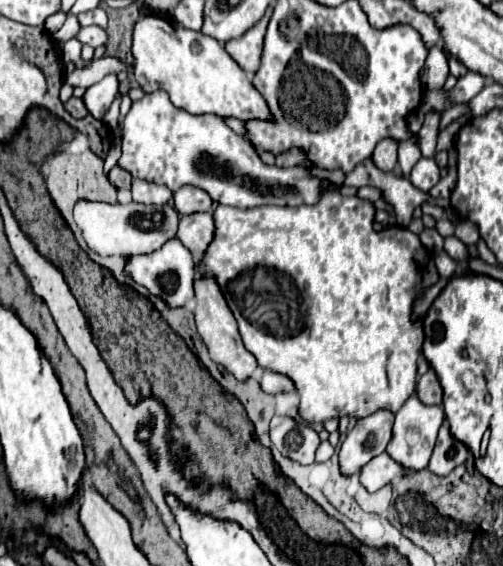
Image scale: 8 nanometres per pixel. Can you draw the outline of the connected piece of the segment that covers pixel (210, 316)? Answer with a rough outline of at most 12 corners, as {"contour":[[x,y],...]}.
{"contour":[[195,278],[195,322],[213,362],[245,382],[257,358],[213,278]]}

